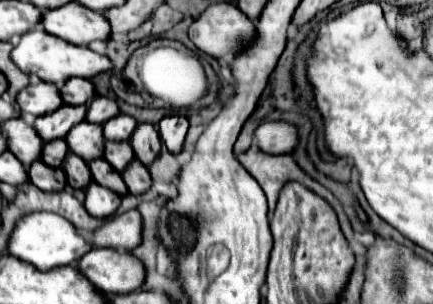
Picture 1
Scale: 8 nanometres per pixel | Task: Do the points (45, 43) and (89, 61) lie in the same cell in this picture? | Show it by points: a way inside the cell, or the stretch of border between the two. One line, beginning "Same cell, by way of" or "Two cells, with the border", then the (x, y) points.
Same cell, by way of (67, 51)

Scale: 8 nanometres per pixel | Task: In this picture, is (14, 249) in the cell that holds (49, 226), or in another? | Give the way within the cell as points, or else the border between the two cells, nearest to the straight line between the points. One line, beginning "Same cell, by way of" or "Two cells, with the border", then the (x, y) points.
Same cell, by way of (32, 233)

